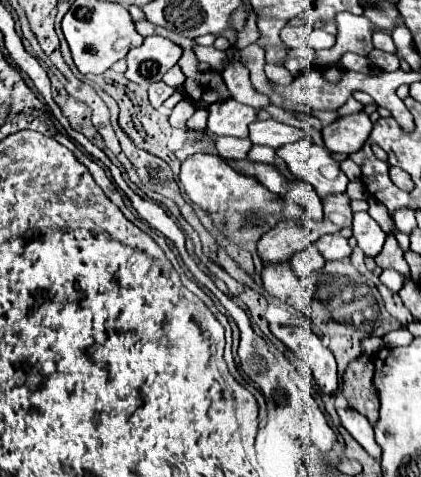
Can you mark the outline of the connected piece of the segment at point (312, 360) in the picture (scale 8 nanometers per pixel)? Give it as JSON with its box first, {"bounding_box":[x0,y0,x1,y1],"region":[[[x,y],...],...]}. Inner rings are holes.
{"bounding_box":[271,327,337,395],"region":[[[271,327],[271,333],[291,349],[307,367],[313,369],[315,381],[325,395],[337,395],[337,363],[333,353],[321,345],[321,339],[309,327]]]}

